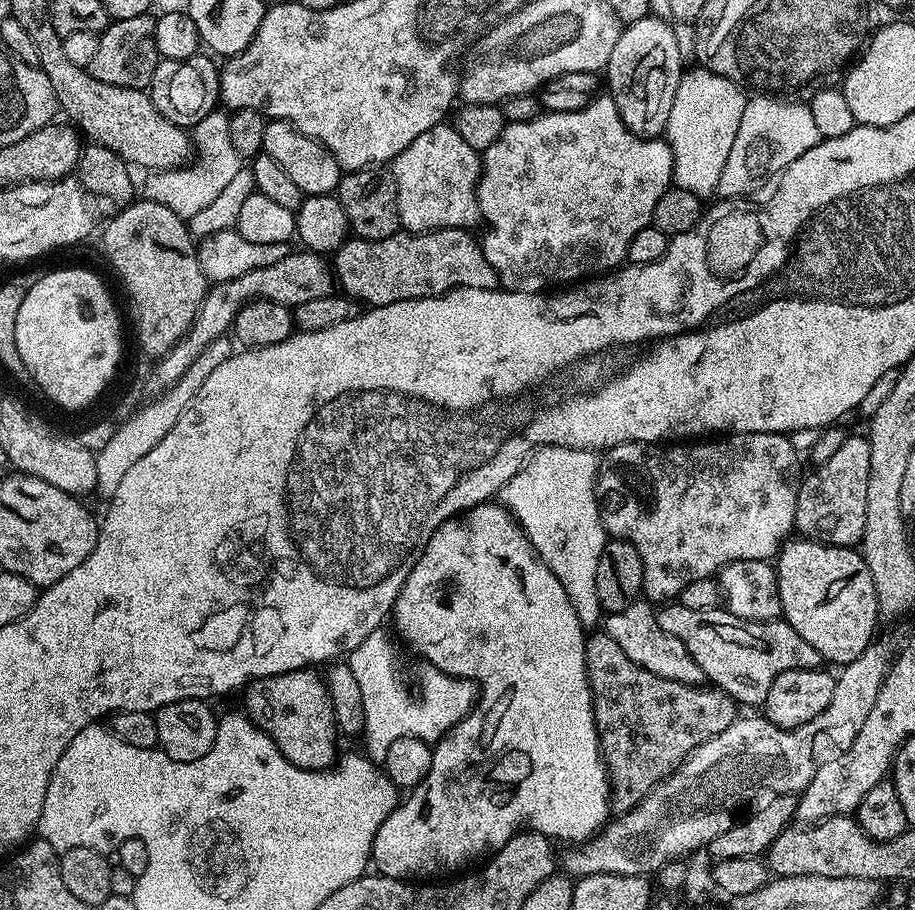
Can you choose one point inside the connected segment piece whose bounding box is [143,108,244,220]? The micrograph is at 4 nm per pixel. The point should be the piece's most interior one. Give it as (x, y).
(186, 190)

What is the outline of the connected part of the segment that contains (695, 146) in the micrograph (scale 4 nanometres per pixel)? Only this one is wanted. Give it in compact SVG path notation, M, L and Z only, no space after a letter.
M709 68L693 69L681 75L678 90L674 90L674 106L670 106L666 139L674 158L672 183L695 196L712 198L716 196L726 158L730 158L730 146L734 146L734 134L738 134L738 122L742 122L742 110L746 110L749 97L730 78L722 78Z

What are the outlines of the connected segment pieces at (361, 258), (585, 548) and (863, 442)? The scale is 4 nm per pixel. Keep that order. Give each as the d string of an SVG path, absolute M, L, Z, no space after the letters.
M439 228L437 232L405 232L403 230L395 232L390 238L382 238L381 240L361 240L359 238L349 238L345 240L344 245L334 253L334 280L338 285L339 291L343 295L357 301L365 302L372 306L386 306L394 302L402 302L403 300L417 300L418 298L426 298L427 296L440 296L443 292L449 292L455 288L494 288L497 287L496 271L494 266L490 266L490 262L486 262L484 257L484 249L479 243L472 241L471 231L463 228Z
M546 444L529 456L518 474L514 474L514 478L510 478L510 482L506 482L498 493L499 503L516 517L520 529L528 535L528 540L540 555L540 561L552 572L558 570L562 578L570 568L598 568L596 534L606 533L600 517L600 503L596 500L597 471L597 453Z
M867 435L844 440L820 465L816 472L803 477L796 503L797 533L833 544L839 548L859 545L866 526L866 482L870 478L870 442Z

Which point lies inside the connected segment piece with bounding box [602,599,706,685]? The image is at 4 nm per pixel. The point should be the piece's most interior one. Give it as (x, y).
(636, 629)

